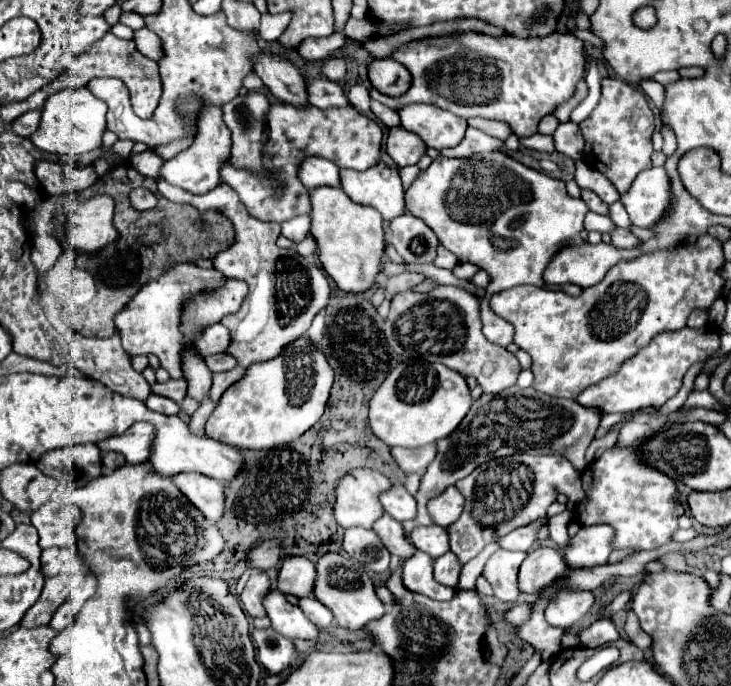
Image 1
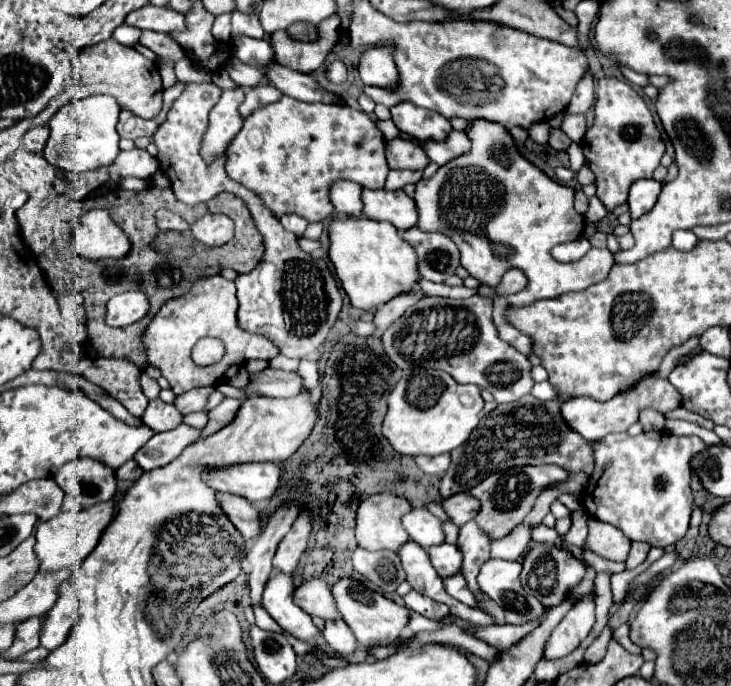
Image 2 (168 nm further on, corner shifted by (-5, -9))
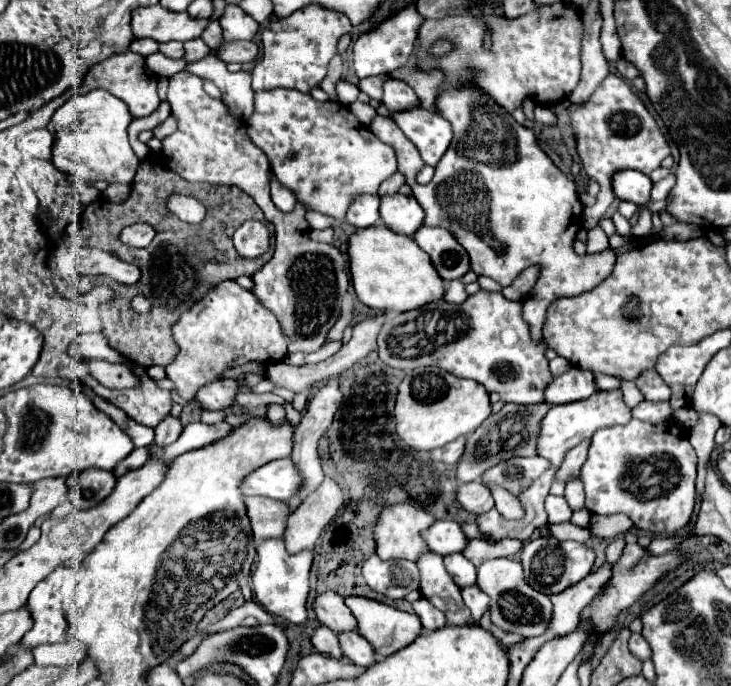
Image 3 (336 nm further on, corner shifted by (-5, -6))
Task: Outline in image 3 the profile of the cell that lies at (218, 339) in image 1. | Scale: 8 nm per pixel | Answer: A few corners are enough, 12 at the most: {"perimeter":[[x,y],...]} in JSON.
{"perimeter":[[233,280],[183,312],[165,370],[177,396],[287,356],[277,318]]}

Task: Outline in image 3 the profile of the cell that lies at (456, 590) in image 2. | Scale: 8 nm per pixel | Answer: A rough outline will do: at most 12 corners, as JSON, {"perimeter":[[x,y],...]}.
{"perimeter":[[477,586],[461,588],[471,618],[479,620],[489,606]]}

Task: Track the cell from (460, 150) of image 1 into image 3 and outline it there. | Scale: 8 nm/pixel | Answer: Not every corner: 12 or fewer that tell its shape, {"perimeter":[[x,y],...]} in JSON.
{"perimeter":[[425,108],[393,114],[435,166],[453,140],[447,120]]}

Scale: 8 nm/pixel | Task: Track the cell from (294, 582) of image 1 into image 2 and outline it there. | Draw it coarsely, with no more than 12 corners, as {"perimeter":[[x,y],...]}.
{"perimeter":[[309,579],[295,591],[295,603],[325,621],[339,619],[331,587]]}

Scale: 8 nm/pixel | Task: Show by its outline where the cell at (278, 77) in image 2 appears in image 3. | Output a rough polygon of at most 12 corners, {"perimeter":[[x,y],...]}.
{"perimeter":[[223,42],[223,62],[251,64],[261,50],[255,42]]}

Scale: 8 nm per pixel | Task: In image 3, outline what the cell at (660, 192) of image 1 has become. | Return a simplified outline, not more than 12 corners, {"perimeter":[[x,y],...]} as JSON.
{"perimeter":[[637,170],[613,176],[619,200],[645,206],[653,182]]}

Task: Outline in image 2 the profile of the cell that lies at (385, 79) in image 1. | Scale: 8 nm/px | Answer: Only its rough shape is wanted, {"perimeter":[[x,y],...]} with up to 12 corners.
{"perimeter":[[393,45],[367,47],[359,57],[365,85],[395,87]]}

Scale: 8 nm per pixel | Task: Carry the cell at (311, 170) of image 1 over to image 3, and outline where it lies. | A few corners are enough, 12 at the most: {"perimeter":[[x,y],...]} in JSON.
{"perimeter":[[357,194],[345,220],[357,228],[379,222],[379,196]]}

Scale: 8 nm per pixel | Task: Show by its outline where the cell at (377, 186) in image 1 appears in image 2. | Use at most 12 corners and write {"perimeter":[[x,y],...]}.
{"perimeter":[[363,189],[365,217],[399,231],[417,225],[403,189]]}

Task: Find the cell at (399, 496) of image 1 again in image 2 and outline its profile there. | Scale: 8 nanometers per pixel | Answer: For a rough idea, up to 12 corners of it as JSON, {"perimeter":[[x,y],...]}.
{"perimeter":[[427,509],[403,517],[411,539],[421,547],[445,543],[441,521]]}

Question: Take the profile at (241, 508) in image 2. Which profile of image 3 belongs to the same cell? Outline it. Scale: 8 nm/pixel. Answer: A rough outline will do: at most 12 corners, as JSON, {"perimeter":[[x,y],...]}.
{"perimeter":[[245,496],[255,546],[281,537],[289,518],[285,502]]}

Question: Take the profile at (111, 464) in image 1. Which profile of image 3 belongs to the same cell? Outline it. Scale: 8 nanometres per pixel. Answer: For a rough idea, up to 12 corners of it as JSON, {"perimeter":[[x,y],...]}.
{"perimeter":[[147,448],[133,450],[113,474],[119,478],[147,462]]}

